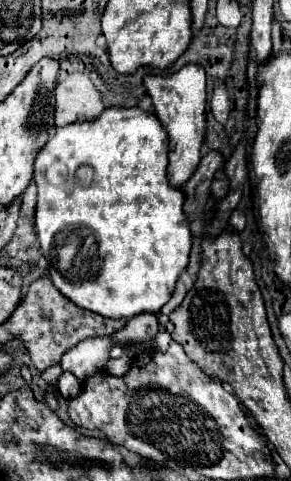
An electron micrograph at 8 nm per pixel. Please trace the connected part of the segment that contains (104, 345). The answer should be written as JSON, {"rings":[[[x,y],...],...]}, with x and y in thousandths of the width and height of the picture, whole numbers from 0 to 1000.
{"rings":[[[313,701],[306,709],[278,709],[216,738],[210,763],[258,784],[313,784],[361,763],[388,717],[409,713],[381,709],[381,701]]]}

